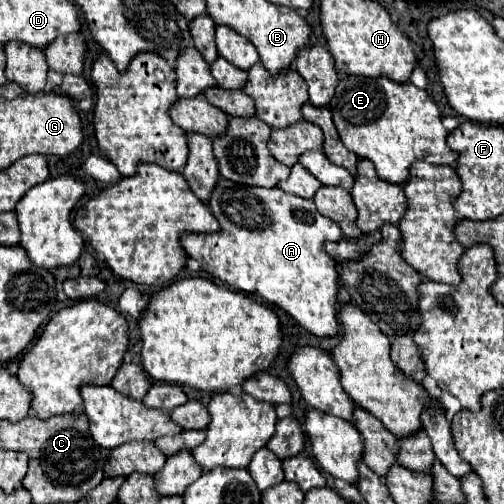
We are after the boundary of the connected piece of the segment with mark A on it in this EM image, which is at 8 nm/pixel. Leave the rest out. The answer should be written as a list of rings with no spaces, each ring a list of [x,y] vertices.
[[[220,179],[208,203],[222,231],[182,235],[186,253],[200,261],[212,277],[228,283],[234,291],[266,299],[284,309],[316,337],[334,337],[340,331],[336,299],[340,277],[336,261],[324,251],[324,243],[340,241],[340,225],[320,215],[314,201],[294,197],[282,189],[240,187]]]

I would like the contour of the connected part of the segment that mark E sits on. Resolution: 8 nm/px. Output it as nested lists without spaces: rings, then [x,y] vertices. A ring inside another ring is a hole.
[[[358,77],[342,79],[330,101],[330,113],[346,149],[358,157],[368,157],[378,175],[390,183],[404,183],[414,161],[422,159],[434,165],[454,165],[458,153],[448,143],[448,131],[442,125],[442,113],[430,95],[412,83],[400,85],[388,77]]]

